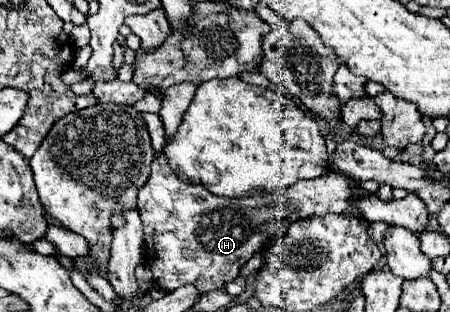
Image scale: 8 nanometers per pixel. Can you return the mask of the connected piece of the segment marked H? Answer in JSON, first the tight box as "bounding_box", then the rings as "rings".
{"bounding_box":[137,153,357,291],"rings":[[[159,153],[151,163],[151,175],[147,183],[139,189],[137,195],[137,207],[141,207],[143,217],[147,265],[151,267],[153,283],[163,291],[175,291],[177,287],[185,285],[199,287],[199,291],[223,289],[225,283],[239,275],[239,269],[253,257],[253,253],[261,249],[263,241],[275,235],[283,235],[289,223],[329,211],[355,215],[355,211],[347,207],[347,201],[351,197],[357,197],[357,193],[353,191],[353,181],[341,173],[327,173],[319,179],[301,179],[285,193],[267,191],[267,195],[263,195],[263,191],[255,191],[255,195],[247,199],[223,199],[211,195],[205,187],[199,187],[199,183],[183,183],[183,179],[179,179],[179,175],[175,175],[175,169],[167,163],[167,155]]]}

